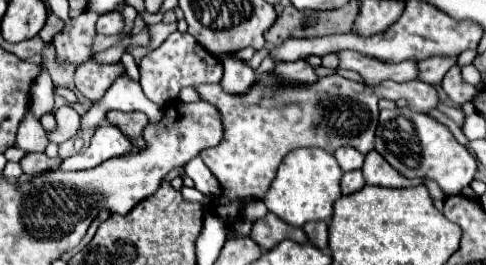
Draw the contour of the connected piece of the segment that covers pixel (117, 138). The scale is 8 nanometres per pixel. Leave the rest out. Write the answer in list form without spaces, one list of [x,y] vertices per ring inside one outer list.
[[[99,127],[85,153],[69,157],[59,169],[91,169],[99,163],[133,151],[131,141],[117,127]]]

